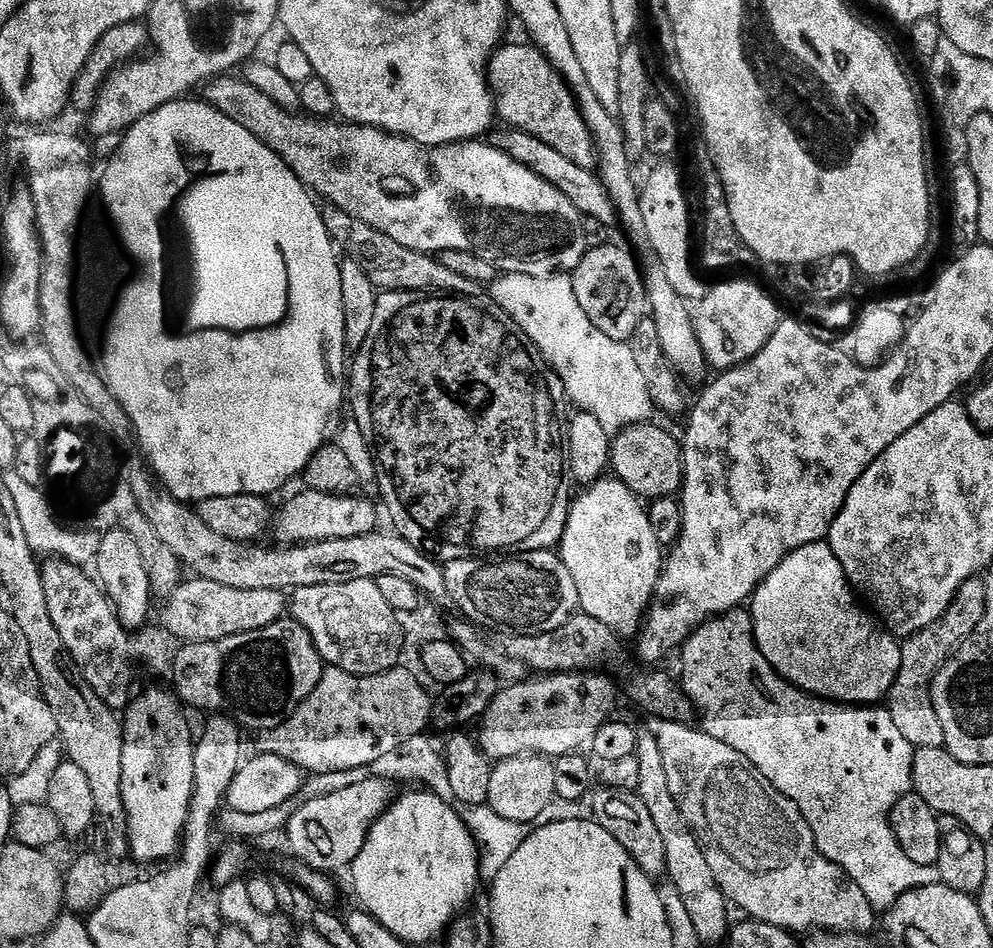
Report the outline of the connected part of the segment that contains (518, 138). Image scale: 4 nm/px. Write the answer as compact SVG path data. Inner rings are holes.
M516 129L503 131L493 131L489 135L488 142L493 148L501 149L508 157L514 158L520 165L526 166L527 169L532 170L544 181L560 190L583 217L590 216L606 226L615 225L618 217L612 200L609 198L604 184L591 169L578 166L577 163L562 155L560 151L554 150L548 143L544 143L532 135Z

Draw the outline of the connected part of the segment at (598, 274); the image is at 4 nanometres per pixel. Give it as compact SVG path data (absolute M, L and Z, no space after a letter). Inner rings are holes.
M614 246L591 247L572 273L572 289L579 306L600 332L615 341L629 341L646 302L643 275L632 257Z

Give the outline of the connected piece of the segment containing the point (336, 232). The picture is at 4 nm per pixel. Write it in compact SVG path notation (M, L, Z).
M328 206L321 211L323 225L328 237L337 249L364 271L368 280L378 292L422 292L425 294L451 294L472 298L480 286L470 279L461 278L442 266L439 259L429 253L412 251L401 243L388 238L360 219L352 218L344 211Z

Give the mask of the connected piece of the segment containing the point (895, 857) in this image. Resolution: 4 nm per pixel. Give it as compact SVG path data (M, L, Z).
M744 610L726 612L711 620L707 620L705 624L701 624L688 637L687 642L682 645L682 651L679 653L679 656L681 664L681 677L679 676L679 679L682 681L685 696L692 701L693 709L698 713L698 720L700 716L701 722L699 721L699 723L702 725L703 732L710 734L710 738L718 738L718 742L726 742L726 746L738 750L738 754L746 757L753 769L783 799L788 800L794 805L801 821L808 825L808 831L812 833L812 843L816 845L817 851L842 869L845 876L858 886L858 890L862 890L862 894L872 903L873 909L887 910L892 907L893 902L902 893L908 892L912 888L921 888L926 883L925 873L920 870L914 871L912 862L906 858L899 848L899 844L895 840L889 824L889 809L892 805L899 802L903 796L909 795L913 791L912 754L914 749L910 742L906 742L906 738L902 738L902 734L898 731L898 726L894 726L894 722L890 722L890 714L887 707L841 706L835 702L817 702L815 697L809 696L801 691L801 689L793 688L789 681L781 679L773 672L772 668L762 658L762 654L756 649L756 640L752 637L752 621L749 613Z

